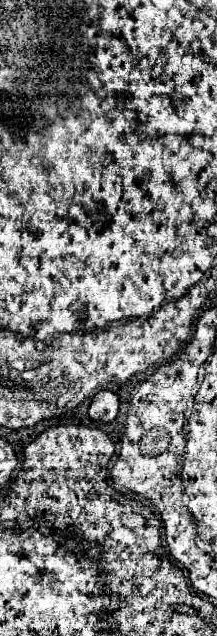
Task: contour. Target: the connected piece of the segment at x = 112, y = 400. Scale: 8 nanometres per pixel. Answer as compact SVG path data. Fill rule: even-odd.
M104 390L92 398L90 408L88 408L88 416L94 422L112 422L118 414L118 404L120 404L118 396Z

